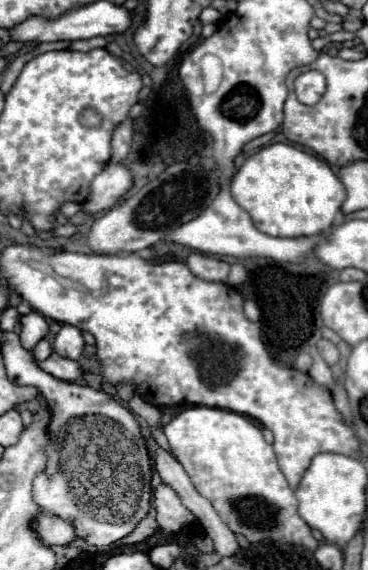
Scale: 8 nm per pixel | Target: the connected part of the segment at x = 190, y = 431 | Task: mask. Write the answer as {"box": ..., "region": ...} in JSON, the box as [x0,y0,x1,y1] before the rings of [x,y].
{"box":[163,406,319,552],"region":[[[189,406],[179,412],[169,424],[165,424],[163,432],[169,440],[171,454],[181,462],[197,492],[213,504],[213,508],[233,534],[247,538],[251,544],[269,540],[273,544],[297,544],[311,552],[317,548],[319,542],[313,538],[309,524],[305,524],[305,520],[301,520],[297,512],[295,492],[289,488],[285,476],[277,466],[273,446],[263,440],[261,428],[257,428],[249,418],[221,408]]]}

